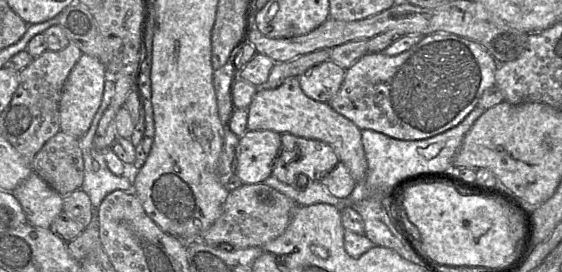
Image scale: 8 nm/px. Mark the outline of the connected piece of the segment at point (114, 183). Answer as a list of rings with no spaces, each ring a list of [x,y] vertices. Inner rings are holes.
[[[106,79],[101,103],[97,109],[89,129],[79,140],[84,164],[84,179],[81,190],[90,198],[94,209],[97,209],[104,198],[115,190],[132,190],[132,173],[122,176],[114,175],[107,167],[105,154],[107,149],[97,150],[93,138],[99,121],[109,105],[115,92],[115,82]]]

